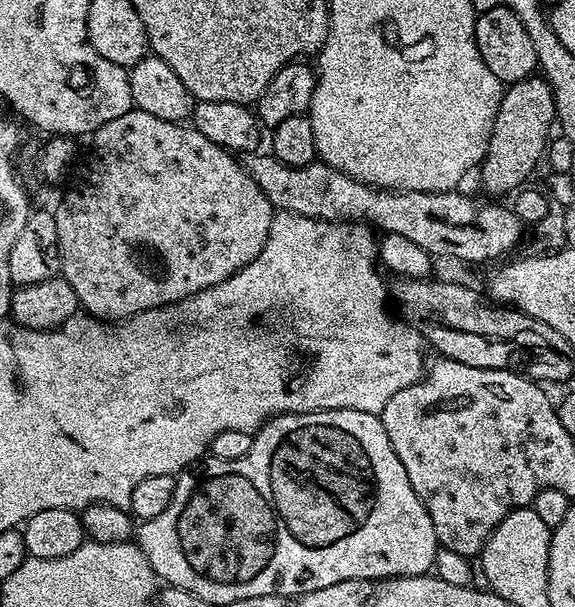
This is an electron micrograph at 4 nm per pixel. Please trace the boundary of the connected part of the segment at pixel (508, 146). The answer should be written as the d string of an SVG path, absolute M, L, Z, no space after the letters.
M539 75L527 76L522 82L505 87L504 97L498 106L498 118L494 118L494 130L490 134L488 153L478 165L480 180L489 197L507 197L525 187L528 180L546 156L550 139L548 131L556 124L555 98L551 86Z

